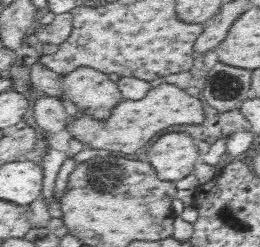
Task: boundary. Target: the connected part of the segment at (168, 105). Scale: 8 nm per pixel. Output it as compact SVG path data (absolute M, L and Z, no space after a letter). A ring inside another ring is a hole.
M162 83L152 88L139 100L123 100L111 111L105 120L95 119L89 115L78 114L68 122L65 128L73 139L82 142L86 148L110 150L113 154L124 152L135 154L145 148L161 130L177 124L201 124L205 120L203 106L198 97L189 95L185 89Z

